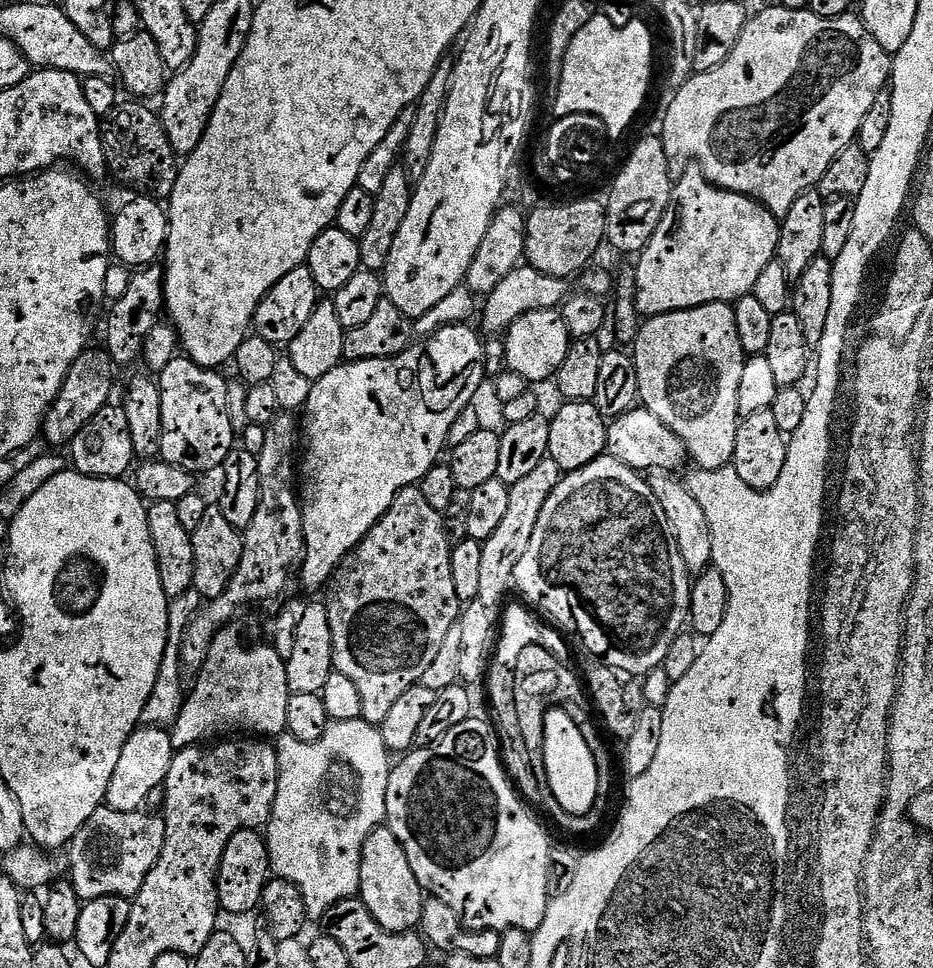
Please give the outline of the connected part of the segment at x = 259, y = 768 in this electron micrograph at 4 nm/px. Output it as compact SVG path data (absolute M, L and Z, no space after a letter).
M240 738L222 742L210 750L196 746L177 749L173 753L167 776L162 785L164 802L160 815L165 822L164 844L157 864L160 870L172 870L174 876L184 876L184 870L218 870L222 854L230 838L242 829L265 827L272 813L272 802L277 796L278 760L273 743L262 738Z

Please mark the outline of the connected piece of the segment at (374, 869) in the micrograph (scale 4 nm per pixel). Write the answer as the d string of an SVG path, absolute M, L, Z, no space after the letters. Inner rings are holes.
M378 826L365 839L360 866L359 897L367 905L377 924L393 934L417 929L421 923L426 893L414 876L398 838L387 826Z

